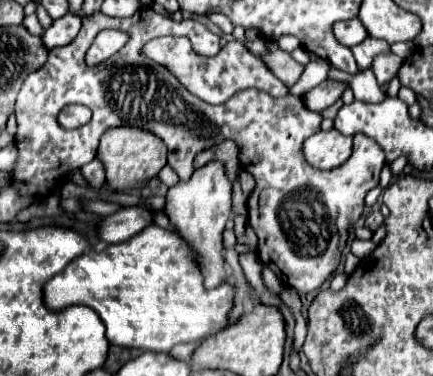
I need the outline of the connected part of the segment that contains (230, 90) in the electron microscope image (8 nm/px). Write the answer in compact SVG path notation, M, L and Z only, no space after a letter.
M159 37L149 41L143 48L143 54L163 66L167 66L177 80L195 96L209 104L223 104L227 102L235 92L241 92L245 88L257 88L263 92L269 92L271 96L287 96L289 88L269 72L269 68L253 56L241 42L231 40L225 44L225 48L219 50L217 56L201 56L193 52L191 42L187 37Z

